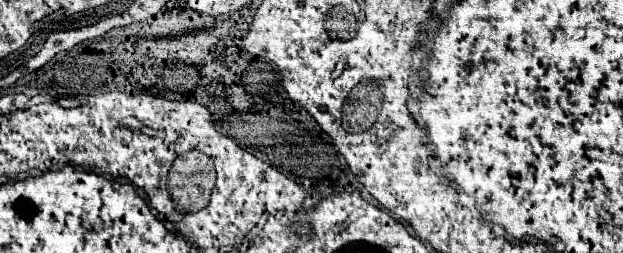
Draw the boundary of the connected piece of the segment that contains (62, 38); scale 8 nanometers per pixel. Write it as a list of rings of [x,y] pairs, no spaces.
[[[83,28],[67,30],[67,32],[53,32],[53,34],[45,40],[45,46],[42,47],[40,52],[27,62],[27,68],[35,71],[49,62],[55,54],[67,52],[69,48],[73,48],[75,44],[79,44],[79,42],[83,42],[83,40],[85,40]]]

